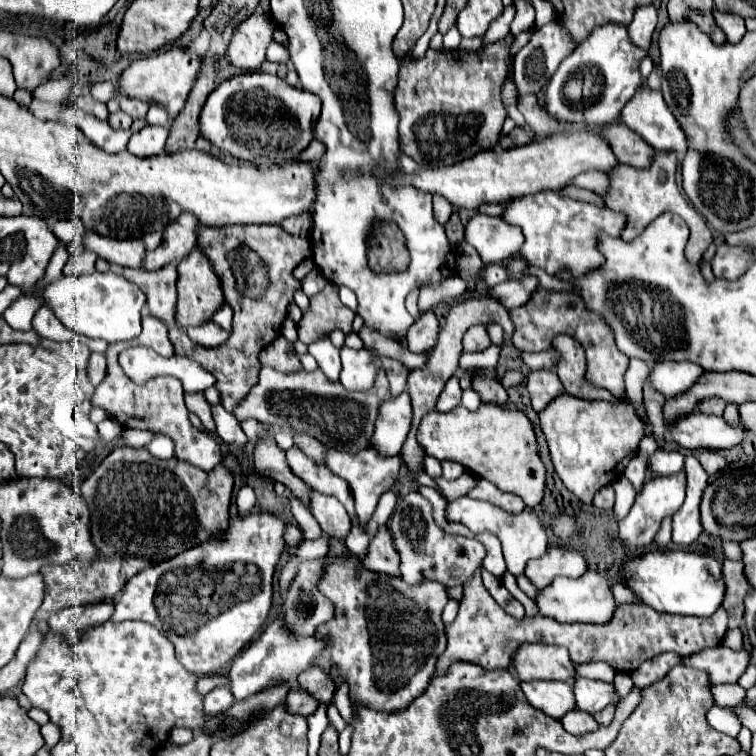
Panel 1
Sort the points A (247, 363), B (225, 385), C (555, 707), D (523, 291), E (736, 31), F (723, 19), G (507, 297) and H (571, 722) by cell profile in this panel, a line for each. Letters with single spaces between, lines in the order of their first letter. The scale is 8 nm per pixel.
A B
C
D G
E F
H

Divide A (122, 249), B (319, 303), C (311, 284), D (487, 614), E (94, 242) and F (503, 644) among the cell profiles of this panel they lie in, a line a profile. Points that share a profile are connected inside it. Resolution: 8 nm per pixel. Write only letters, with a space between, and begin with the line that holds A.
A E
B
C
D F

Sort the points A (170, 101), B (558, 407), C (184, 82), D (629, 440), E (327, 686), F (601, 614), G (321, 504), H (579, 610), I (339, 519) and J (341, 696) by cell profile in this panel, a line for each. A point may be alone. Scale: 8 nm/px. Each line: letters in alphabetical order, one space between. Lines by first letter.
A C
B D
E
F H
G I
J

